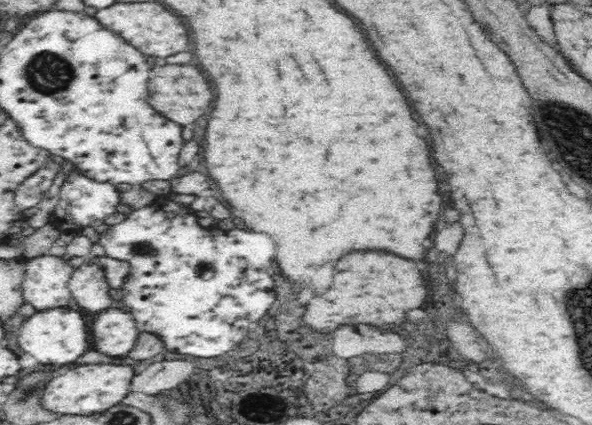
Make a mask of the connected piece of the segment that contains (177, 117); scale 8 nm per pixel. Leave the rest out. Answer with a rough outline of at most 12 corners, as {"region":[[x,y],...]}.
{"region":[[155,67],[149,105],[179,125],[209,113],[203,69]]}

